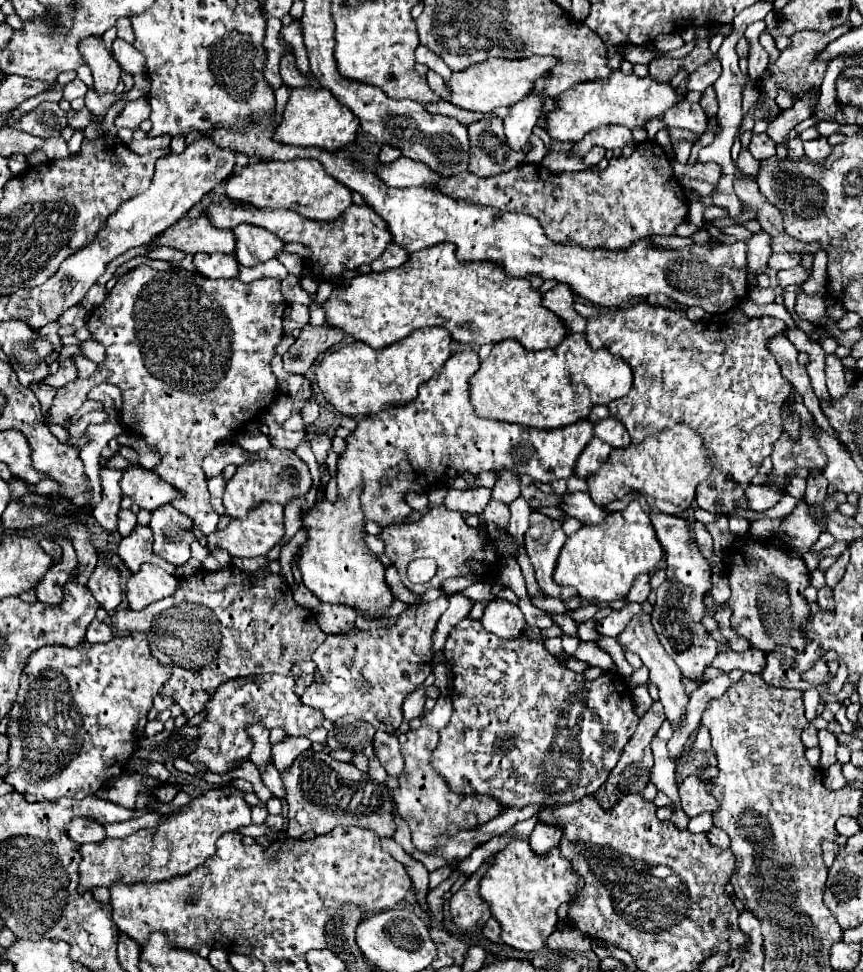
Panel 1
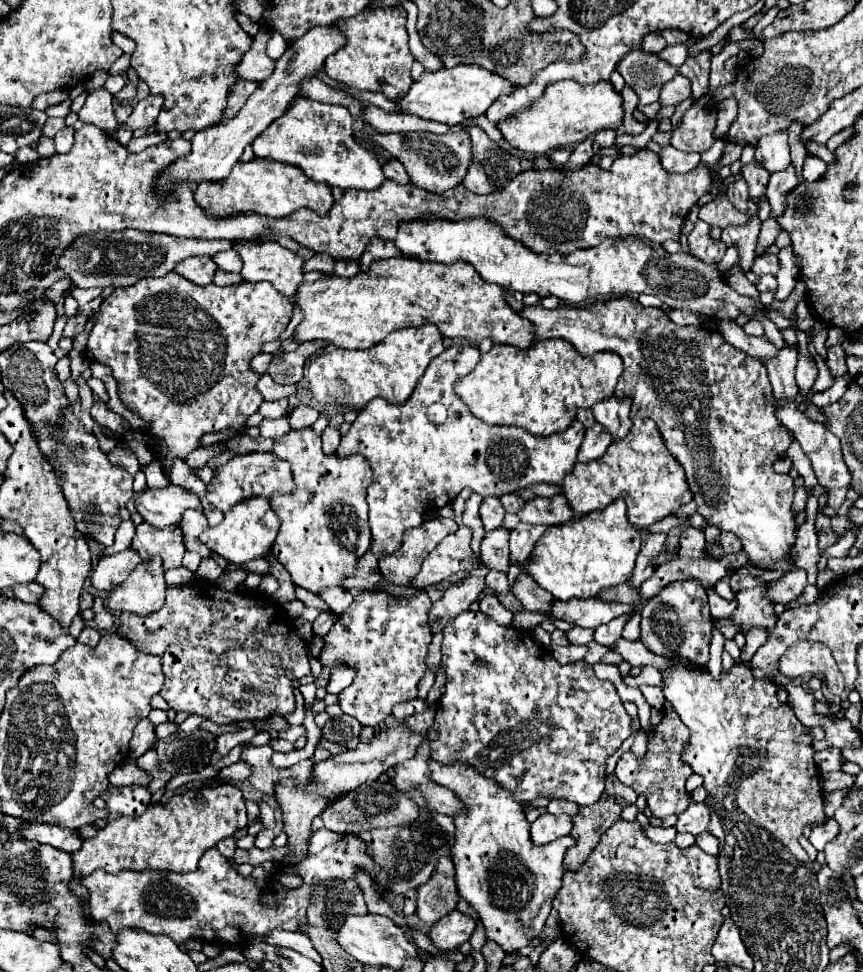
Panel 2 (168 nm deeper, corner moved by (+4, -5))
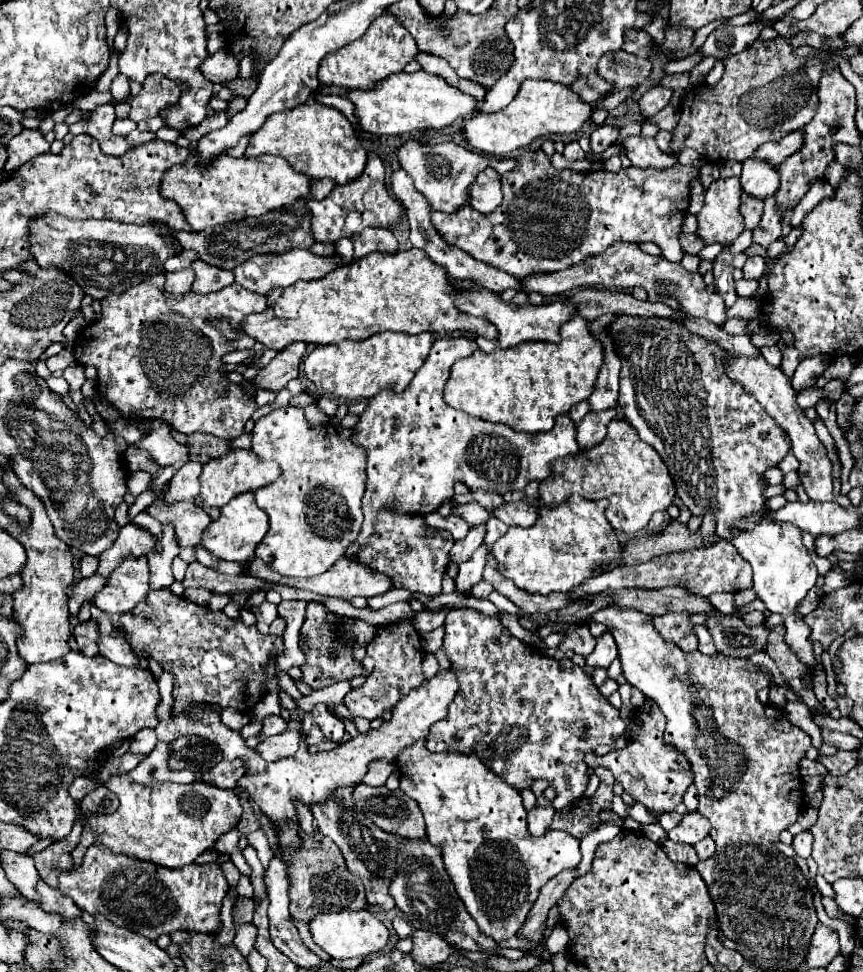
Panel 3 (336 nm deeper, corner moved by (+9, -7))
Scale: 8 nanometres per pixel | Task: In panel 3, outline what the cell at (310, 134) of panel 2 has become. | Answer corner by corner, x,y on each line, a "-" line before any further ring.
309,102
301,104
289,112
277,112
269,116
269,120
249,136
249,144
245,150
247,158
255,158
261,154
275,154
285,158
293,170
309,176
309,178
331,178
335,184
347,184
355,180
367,162
367,152
359,144
355,126
335,108

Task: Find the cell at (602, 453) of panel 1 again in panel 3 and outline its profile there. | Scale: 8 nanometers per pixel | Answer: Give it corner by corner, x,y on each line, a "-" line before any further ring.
613,408
601,410
601,412
589,412
577,426
577,442
581,448
591,448
599,444
607,434
607,424
617,418
617,412

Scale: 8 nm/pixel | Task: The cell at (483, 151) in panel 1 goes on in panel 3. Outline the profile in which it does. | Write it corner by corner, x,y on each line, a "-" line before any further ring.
487,168
485,172
481,172
473,186
471,186
471,208
483,214
493,212
503,200
503,192
501,192
501,178
493,168

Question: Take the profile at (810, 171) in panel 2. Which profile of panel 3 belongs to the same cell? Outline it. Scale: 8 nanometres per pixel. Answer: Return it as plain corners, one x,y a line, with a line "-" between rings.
815,180
815,182
811,182
809,192
803,196
803,200
795,206
795,210
793,210
793,214
791,214
791,220
789,220
791,228
797,228
797,226
801,224
801,220
803,220
821,200
825,200
825,198
829,198
829,196
833,196
833,188
829,186
829,182
825,182
825,180

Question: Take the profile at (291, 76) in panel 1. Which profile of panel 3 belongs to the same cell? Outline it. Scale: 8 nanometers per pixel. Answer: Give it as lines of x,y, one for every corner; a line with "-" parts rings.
221,48
201,62
201,74
213,84
223,84
237,76
237,60
225,48

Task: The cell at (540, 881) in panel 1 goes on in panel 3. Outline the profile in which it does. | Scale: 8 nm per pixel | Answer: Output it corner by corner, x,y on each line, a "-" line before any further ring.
417,740
417,744
411,744
405,752
401,752
401,756
397,756
395,764
401,780
399,788
419,804
427,824
427,840
441,846
445,870
451,876
467,912
473,920
477,920
477,926
485,932
485,936
491,936
497,942
515,936
537,900
541,886
559,872
577,866
575,860
581,860
579,842
559,830
549,830
545,836
531,836
527,830
527,812
523,808
521,794
515,788
509,788
509,784
505,784
499,776
493,776
493,772
489,772
489,768
485,768
485,764
481,764
481,760
473,754
435,754
425,748
425,740

